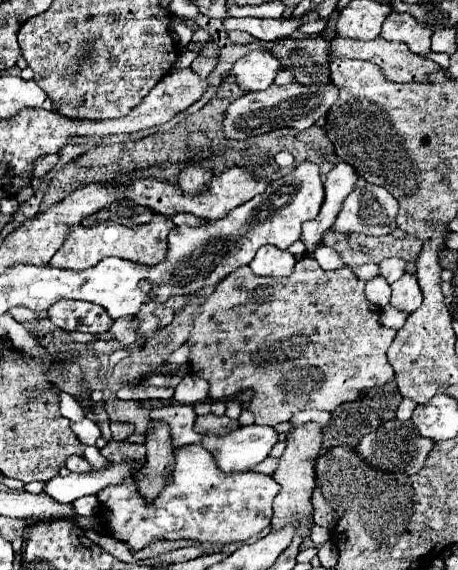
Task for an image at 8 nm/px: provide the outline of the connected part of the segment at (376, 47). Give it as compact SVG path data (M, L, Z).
M334 37L330 41L330 57L348 57L348 59L362 59L362 61L372 61L374 65L378 65L384 73L386 79L390 81L396 81L396 83L408 83L408 81L428 81L428 75L438 71L440 67L422 57L422 55L416 55L412 53L404 43L394 43L394 41L386 41L382 37L376 37L376 39L370 39L370 41L354 41L354 39L348 39L348 37Z

